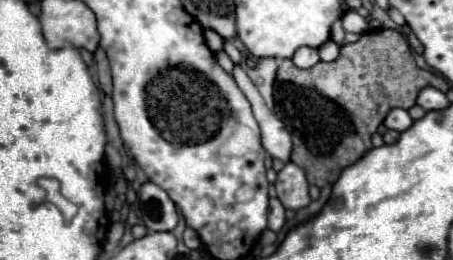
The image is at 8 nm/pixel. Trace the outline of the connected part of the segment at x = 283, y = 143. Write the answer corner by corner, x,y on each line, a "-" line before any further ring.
234,65
232,77
234,77
234,81
238,83
238,87
242,89
242,93
246,95
246,99
252,105
254,117
256,117
256,121
260,125
260,131
262,131
264,149
272,157
276,157
276,159
286,163
290,159
290,153
292,153
290,133
286,131
286,127
282,127
282,121
266,107
262,95
258,93
258,89
254,87
254,83
250,81
250,77
246,75
246,71
240,65

